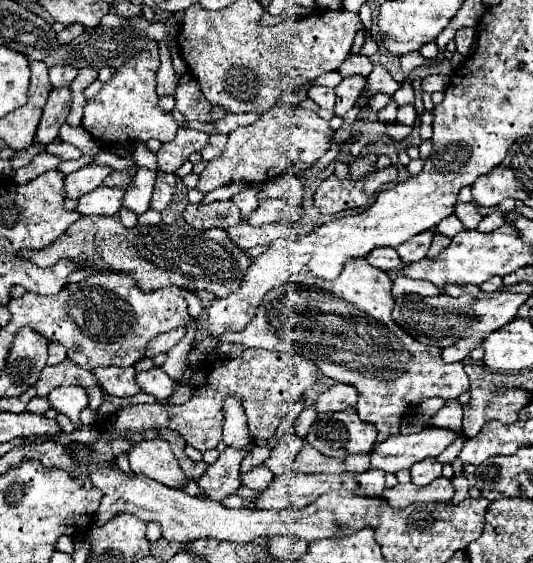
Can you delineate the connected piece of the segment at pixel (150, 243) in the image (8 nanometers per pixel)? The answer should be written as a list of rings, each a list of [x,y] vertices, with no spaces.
[[[119,214],[113,216],[81,216],[71,224],[53,244],[43,250],[23,248],[17,258],[29,260],[39,268],[49,268],[59,260],[71,260],[79,270],[95,272],[125,272],[133,276],[135,284],[143,292],[153,292],[165,286],[175,286],[183,290],[205,290],[213,298],[225,298],[235,292],[253,258],[241,250],[223,228],[195,230],[191,226],[177,224],[155,224],[125,228]]]

